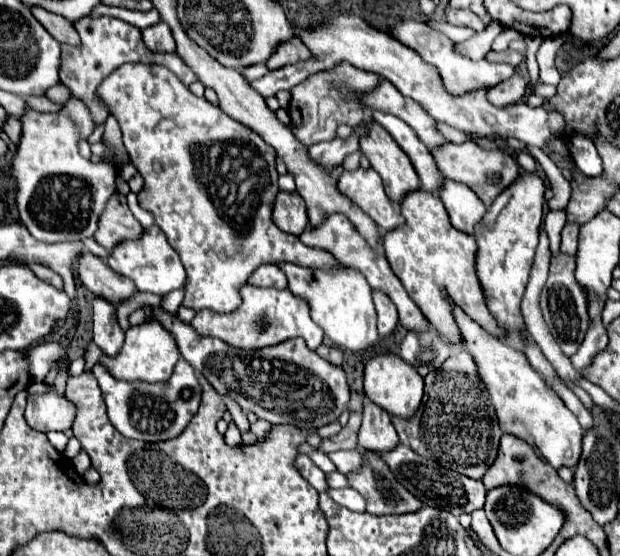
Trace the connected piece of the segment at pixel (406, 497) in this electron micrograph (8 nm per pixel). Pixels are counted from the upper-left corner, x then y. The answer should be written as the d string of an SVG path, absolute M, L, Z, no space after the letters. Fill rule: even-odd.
M367 453L367 463L361 473L347 475L353 489L357 489L365 501L367 511L373 515L403 515L413 513L423 507L423 503L411 495L401 483L391 475L385 463L379 461L379 455Z

